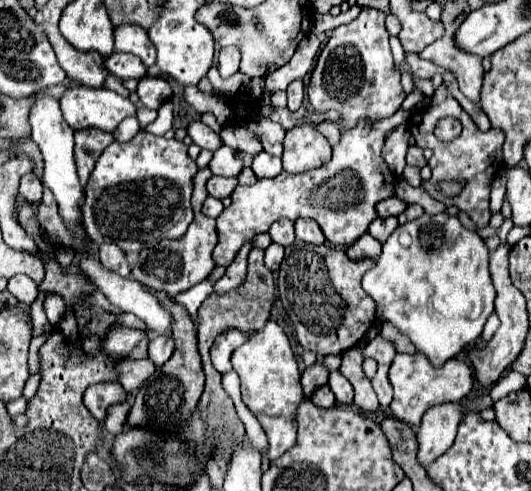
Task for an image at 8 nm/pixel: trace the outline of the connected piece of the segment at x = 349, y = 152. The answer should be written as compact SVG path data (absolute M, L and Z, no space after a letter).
M399 109L389 119L361 119L353 129L341 133L341 141L333 147L331 161L317 169L297 175L283 171L273 179L259 179L255 185L237 185L231 193L231 205L217 217L219 243L213 249L215 265L229 265L245 241L269 231L269 227L283 217L291 221L299 217L315 219L333 245L355 243L377 217L375 205L393 195L395 175L383 161L381 147L387 131L406 123L410 115L410 111Z

